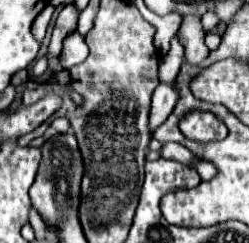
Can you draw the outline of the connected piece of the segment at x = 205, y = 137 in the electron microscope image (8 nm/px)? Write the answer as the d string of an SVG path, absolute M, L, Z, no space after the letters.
M191 110L178 126L185 137L202 143L222 141L228 135L226 125L208 111Z

